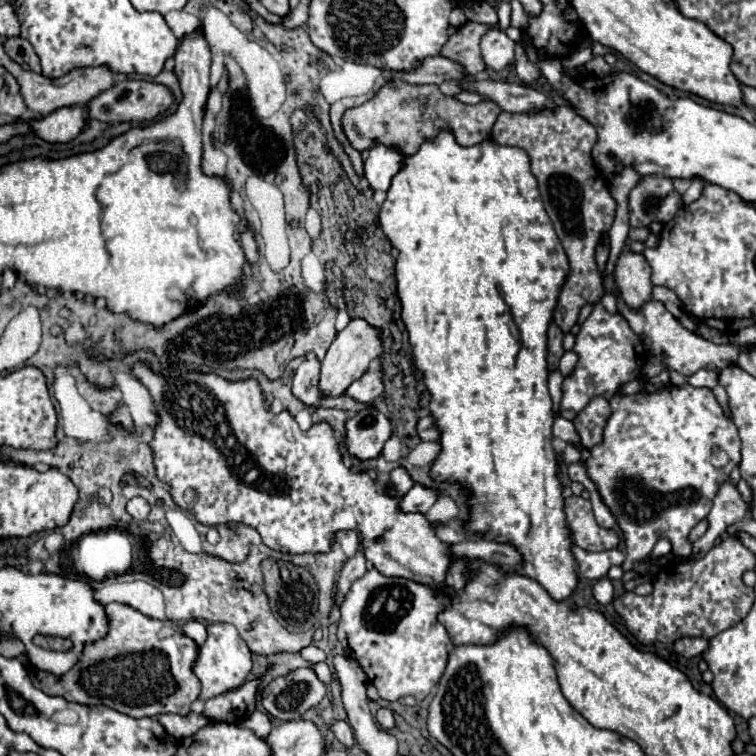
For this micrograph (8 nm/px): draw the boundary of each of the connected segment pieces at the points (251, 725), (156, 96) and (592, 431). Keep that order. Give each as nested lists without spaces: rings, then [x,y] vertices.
[[[254,711],[250,717],[246,717],[242,723],[238,723],[240,727],[246,727],[246,729],[250,729],[250,731],[254,731],[258,737],[266,737],[268,733],[270,733],[270,729],[272,729],[272,723],[270,723],[270,719],[268,719],[268,715],[266,713],[262,713],[262,711]]]
[[[120,77],[120,79],[116,79],[116,83],[110,89],[106,89],[100,95],[96,95],[94,99],[90,99],[90,103],[86,103],[86,111],[88,111],[90,119],[98,119],[104,123],[152,121],[170,107],[172,99],[174,99],[172,93],[164,85]]]
[[[602,397],[592,399],[574,419],[582,443],[590,449],[594,443],[602,441],[602,427],[606,425],[606,415],[610,415],[610,403]]]

